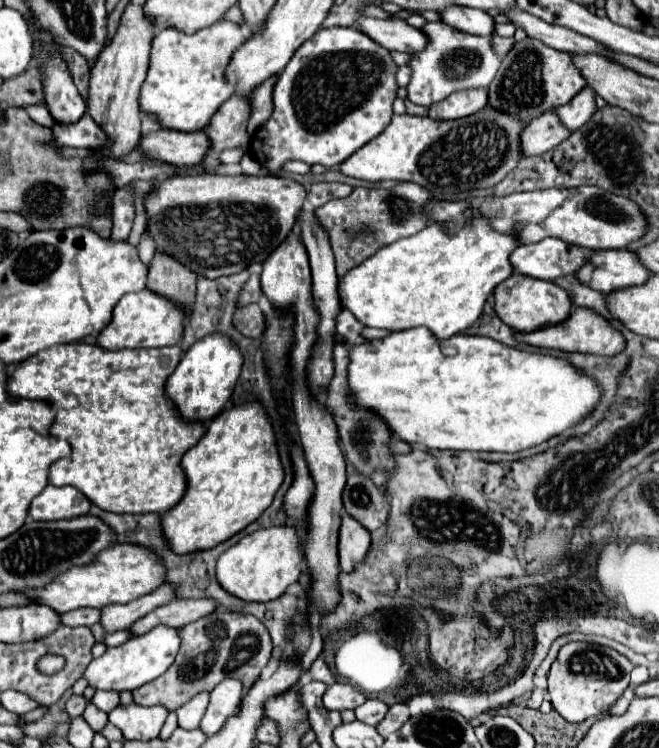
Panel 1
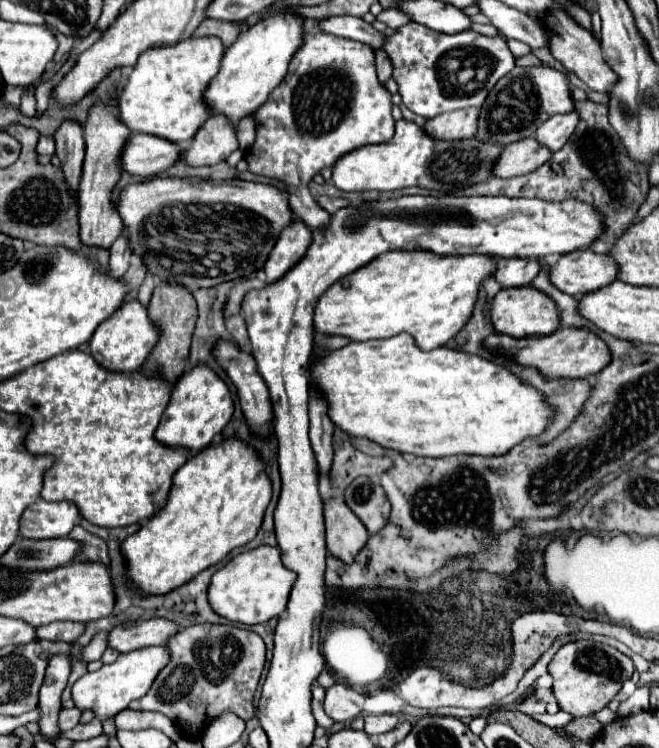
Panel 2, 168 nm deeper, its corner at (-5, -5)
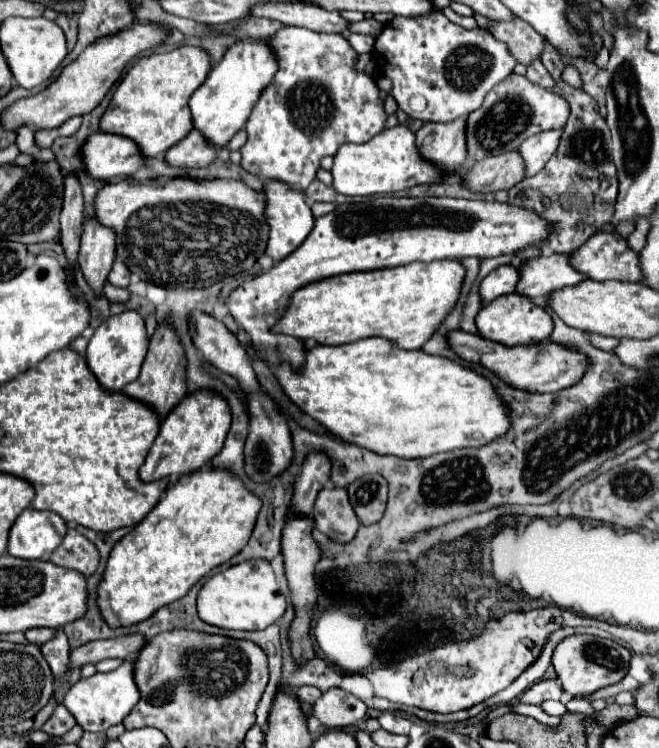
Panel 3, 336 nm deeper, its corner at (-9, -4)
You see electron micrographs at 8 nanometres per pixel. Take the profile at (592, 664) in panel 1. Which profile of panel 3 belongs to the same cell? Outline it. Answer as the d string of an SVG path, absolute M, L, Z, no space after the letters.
M576 634L576 636L564 638L556 646L552 664L556 668L558 680L562 682L562 690L566 692L566 696L568 698L584 698L584 696L594 694L600 688L606 688L606 686L612 686L612 684L620 682L628 672L630 658L632 658L630 650L616 644L614 640Z

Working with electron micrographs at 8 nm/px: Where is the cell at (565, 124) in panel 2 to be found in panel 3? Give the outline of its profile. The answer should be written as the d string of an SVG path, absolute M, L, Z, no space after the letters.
M546 130L546 132L540 132L522 142L520 154L526 164L526 176L534 176L540 168L544 168L544 164L556 152L560 134L562 134L562 130L550 130L550 132Z

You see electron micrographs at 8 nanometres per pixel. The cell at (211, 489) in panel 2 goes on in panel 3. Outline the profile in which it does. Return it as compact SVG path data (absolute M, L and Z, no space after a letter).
M208 466L208 470L200 468L178 478L176 484L168 486L164 498L148 514L148 518L144 518L112 548L104 580L98 586L98 604L104 620L110 626L130 626L146 620L158 608L182 598L202 576L228 562L248 544L260 510L262 500L250 492L244 482L228 468Z

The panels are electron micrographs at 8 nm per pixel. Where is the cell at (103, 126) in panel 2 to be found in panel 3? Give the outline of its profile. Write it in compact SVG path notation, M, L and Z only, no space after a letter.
M96 216L84 220L78 264L84 272L84 278L96 292L102 292L102 284L106 282L106 276L116 258L114 250L116 250L114 230L108 230L108 226L100 224Z

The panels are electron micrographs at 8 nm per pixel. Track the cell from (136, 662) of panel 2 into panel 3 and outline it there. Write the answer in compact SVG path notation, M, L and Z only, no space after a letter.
M124 660L112 672L96 672L90 678L80 678L64 696L62 704L74 714L76 722L88 732L108 730L114 724L120 724L124 716L136 706L140 700L140 692L136 690L136 682L132 678L132 660Z

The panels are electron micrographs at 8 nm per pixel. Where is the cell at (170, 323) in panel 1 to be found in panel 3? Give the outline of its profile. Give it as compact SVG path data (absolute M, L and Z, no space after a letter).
M124 310L116 316L110 316L106 322L102 322L94 336L88 342L88 350L86 350L86 362L92 370L92 374L98 378L98 382L114 392L114 390L122 390L128 382L136 380L140 374L140 366L146 358L148 352L148 334L146 334L146 324L144 318L136 312L136 310Z

